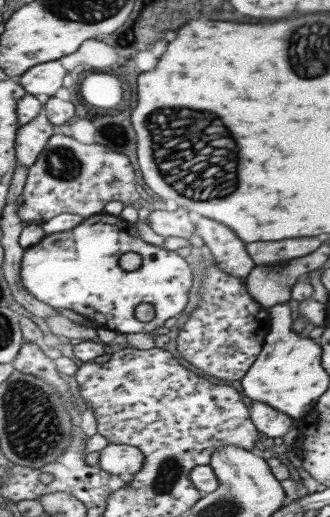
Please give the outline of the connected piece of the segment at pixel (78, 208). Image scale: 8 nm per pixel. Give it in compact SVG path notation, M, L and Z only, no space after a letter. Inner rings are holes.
M56 132L47 140L36 161L27 168L16 210L22 223L41 226L56 215L70 213L88 218L100 214L109 201L130 205L138 199L134 173L124 155L108 151L104 145L86 145Z

